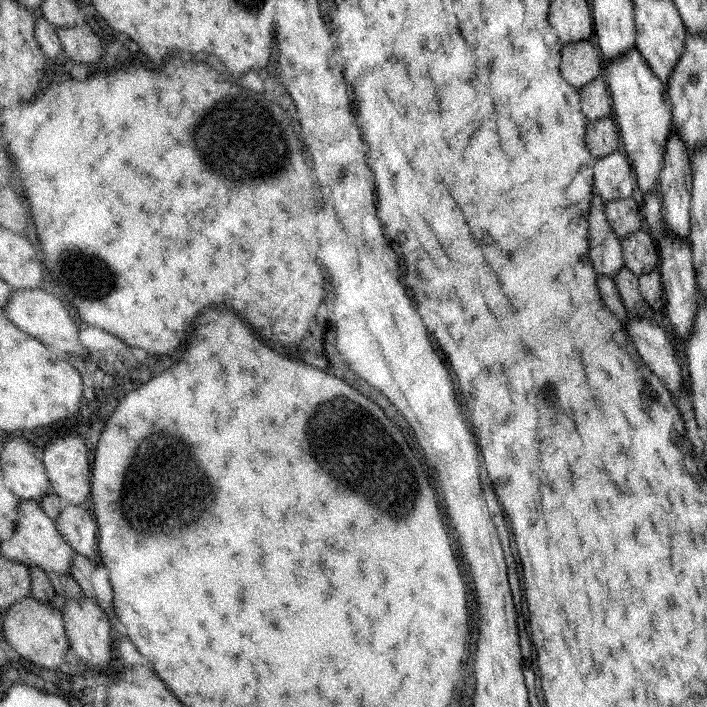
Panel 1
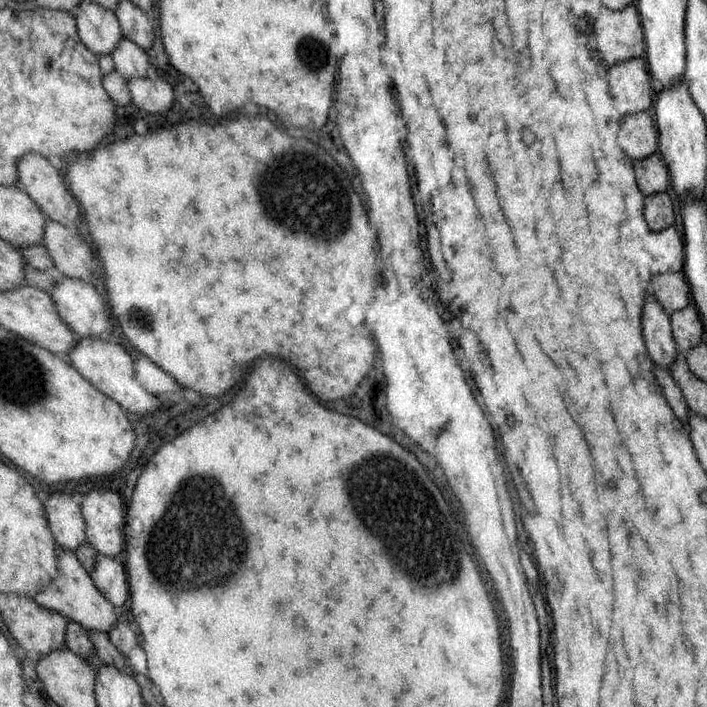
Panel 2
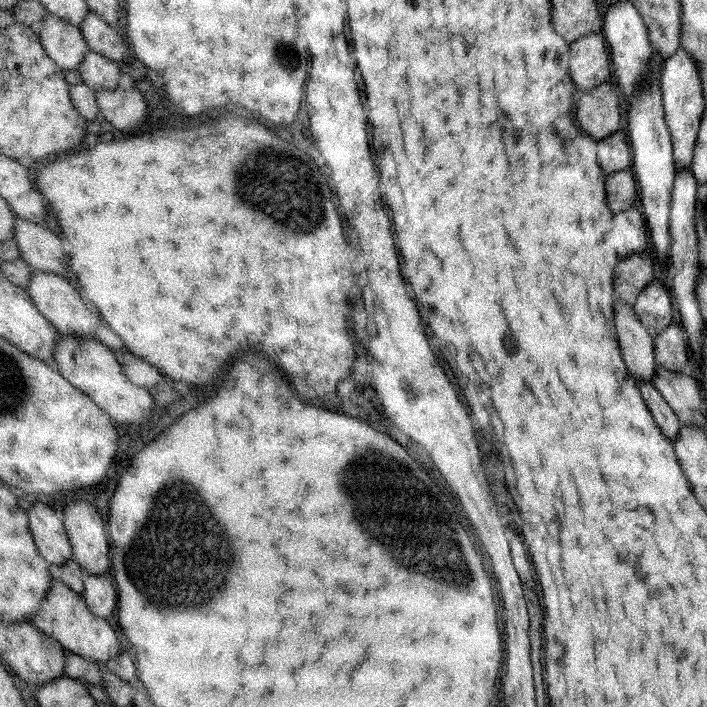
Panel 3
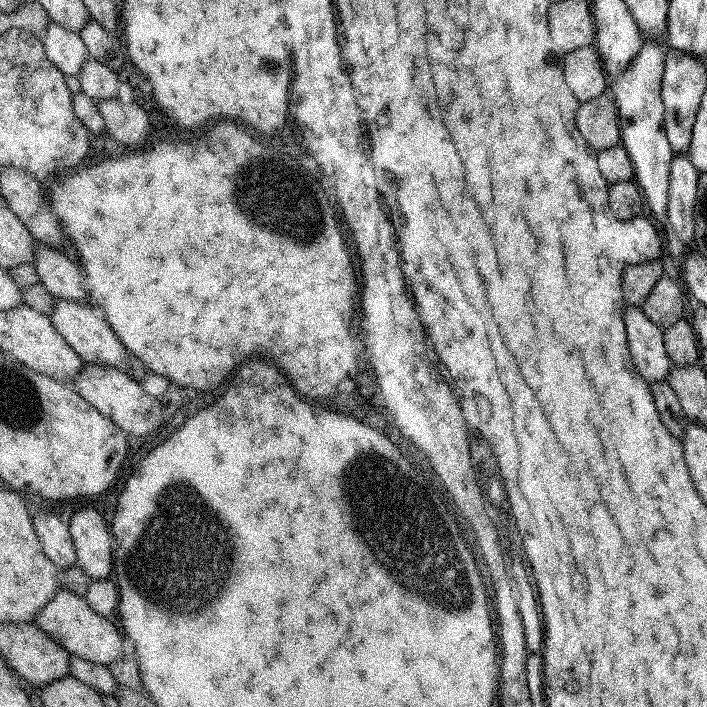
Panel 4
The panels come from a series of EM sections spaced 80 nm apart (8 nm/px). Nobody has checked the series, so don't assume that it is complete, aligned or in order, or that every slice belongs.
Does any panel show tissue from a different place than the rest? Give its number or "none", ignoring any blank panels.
none

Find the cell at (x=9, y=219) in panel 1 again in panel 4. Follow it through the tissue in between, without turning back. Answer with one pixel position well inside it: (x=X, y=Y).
(x=61, y=276)

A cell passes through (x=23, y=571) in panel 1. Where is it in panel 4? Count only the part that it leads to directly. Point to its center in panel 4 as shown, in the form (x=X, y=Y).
(x=32, y=653)

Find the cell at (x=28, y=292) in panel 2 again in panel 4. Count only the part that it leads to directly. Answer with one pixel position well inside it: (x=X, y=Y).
(x=25, y=334)

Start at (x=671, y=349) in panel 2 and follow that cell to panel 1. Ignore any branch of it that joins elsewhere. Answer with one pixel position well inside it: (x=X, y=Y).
(x=606, y=248)

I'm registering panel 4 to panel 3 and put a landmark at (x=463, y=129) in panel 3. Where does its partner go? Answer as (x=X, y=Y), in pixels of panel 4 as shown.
(x=461, y=120)

